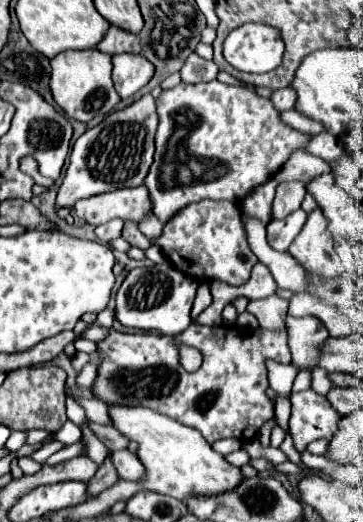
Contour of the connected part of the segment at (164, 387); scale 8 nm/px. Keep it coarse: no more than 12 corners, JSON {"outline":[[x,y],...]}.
{"outline":[[191,324],[99,342],[93,394],[145,406],[213,444],[273,416],[265,360],[287,330]]}

